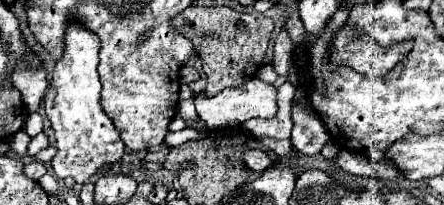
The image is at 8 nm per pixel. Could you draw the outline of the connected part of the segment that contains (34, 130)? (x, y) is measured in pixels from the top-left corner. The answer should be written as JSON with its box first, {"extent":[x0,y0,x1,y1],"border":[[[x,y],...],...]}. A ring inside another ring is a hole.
{"extent":[23,112,43,138],"border":[[[37,112],[29,114],[29,118],[27,118],[23,130],[27,130],[27,134],[29,134],[31,138],[37,136],[37,134],[43,130],[43,118],[41,118],[41,114],[37,114]]]}

